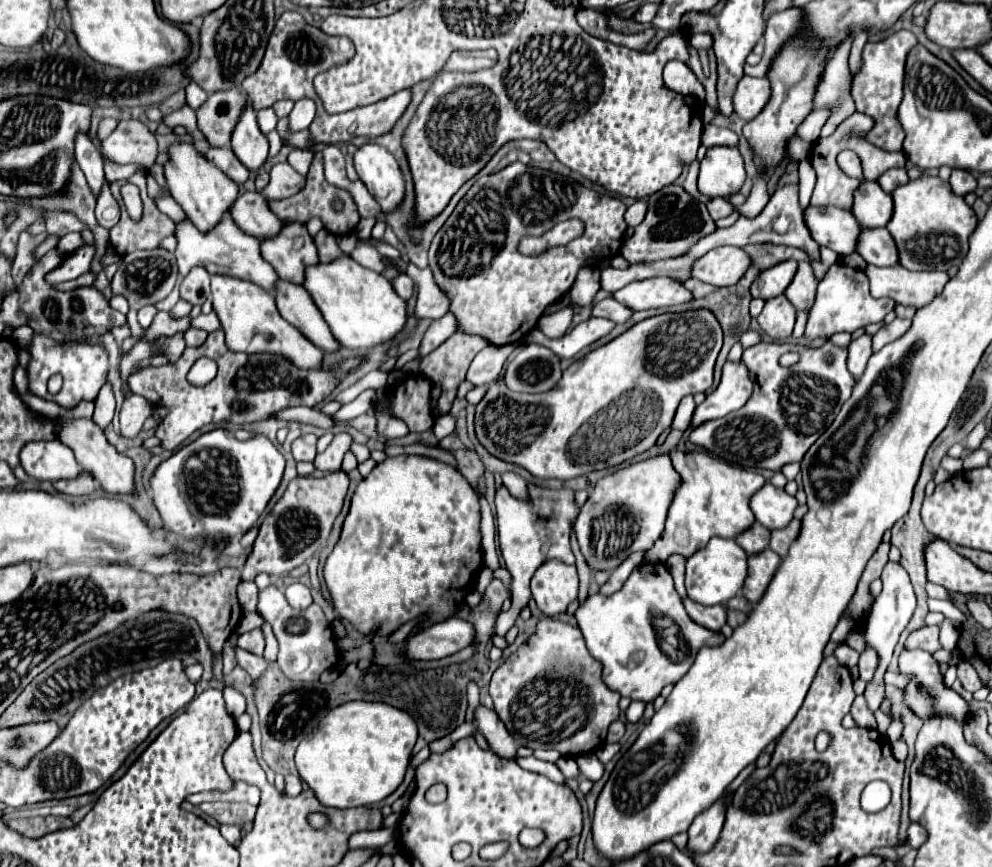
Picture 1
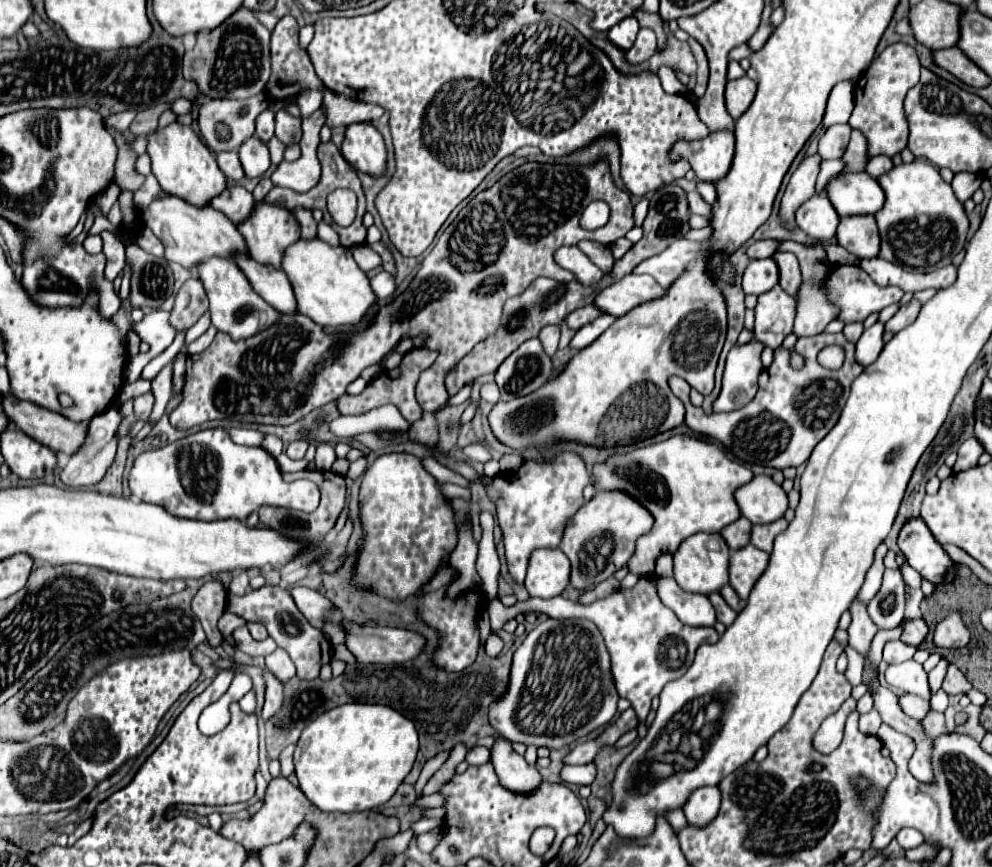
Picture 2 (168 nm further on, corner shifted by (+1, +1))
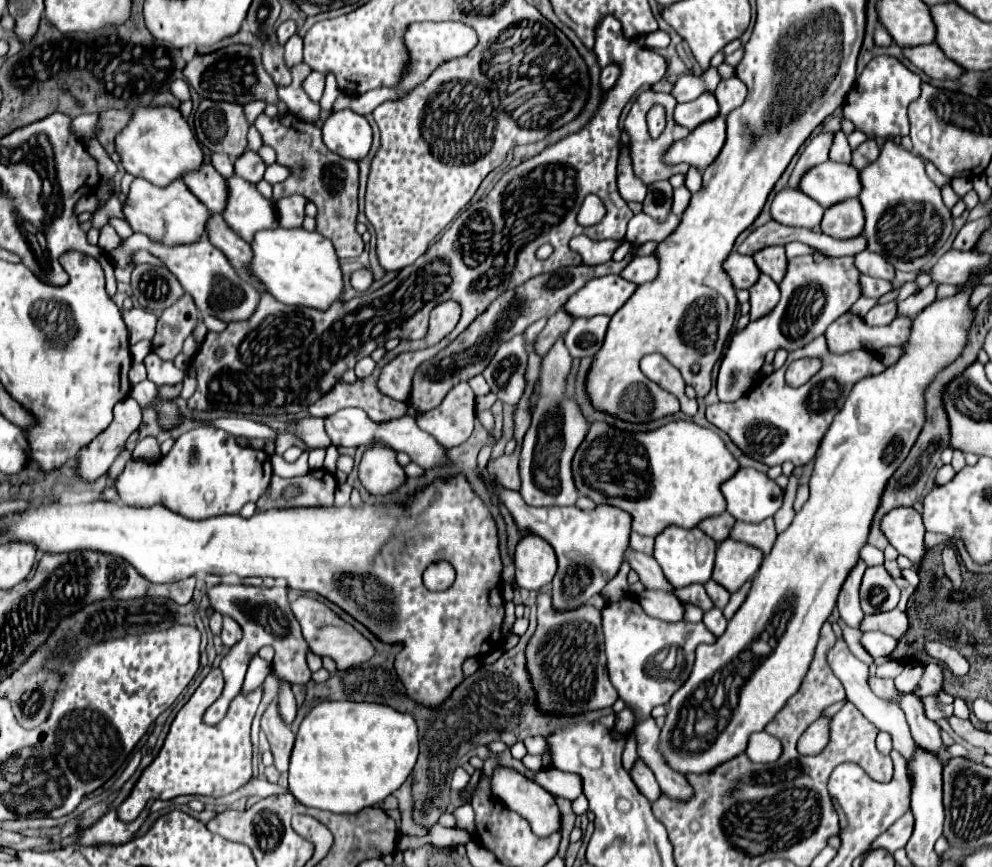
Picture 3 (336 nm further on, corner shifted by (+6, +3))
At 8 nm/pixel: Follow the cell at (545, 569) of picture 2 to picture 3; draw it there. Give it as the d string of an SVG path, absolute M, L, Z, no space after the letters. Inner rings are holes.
M525 535L515 549L517 585L523 589L539 591L551 583L557 571L557 557L551 545L537 535Z

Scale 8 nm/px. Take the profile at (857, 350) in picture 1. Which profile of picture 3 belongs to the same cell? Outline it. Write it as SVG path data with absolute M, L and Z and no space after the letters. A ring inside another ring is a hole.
M889 301L885 305L875 305L863 319L867 325L889 325L897 317L897 303Z

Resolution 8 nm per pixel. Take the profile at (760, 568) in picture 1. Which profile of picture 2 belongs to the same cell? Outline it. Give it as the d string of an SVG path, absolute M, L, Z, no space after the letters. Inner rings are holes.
M752 545L738 549L730 557L730 585L740 595L740 599L748 599L754 583L766 571L770 555Z

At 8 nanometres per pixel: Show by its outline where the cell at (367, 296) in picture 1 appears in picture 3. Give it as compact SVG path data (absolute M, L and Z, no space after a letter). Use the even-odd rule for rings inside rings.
M263 229L257 231L251 241L253 257L249 261L249 273L263 283L263 287L281 303L303 305L313 309L327 309L333 301L341 299L343 275L333 249L333 243L319 233L297 229Z

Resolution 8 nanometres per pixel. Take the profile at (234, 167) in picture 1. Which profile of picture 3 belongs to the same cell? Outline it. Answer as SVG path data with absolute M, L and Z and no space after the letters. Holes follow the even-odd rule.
M213 153L211 163L217 169L217 173L221 173L223 177L231 177L233 175L233 161L225 153Z

